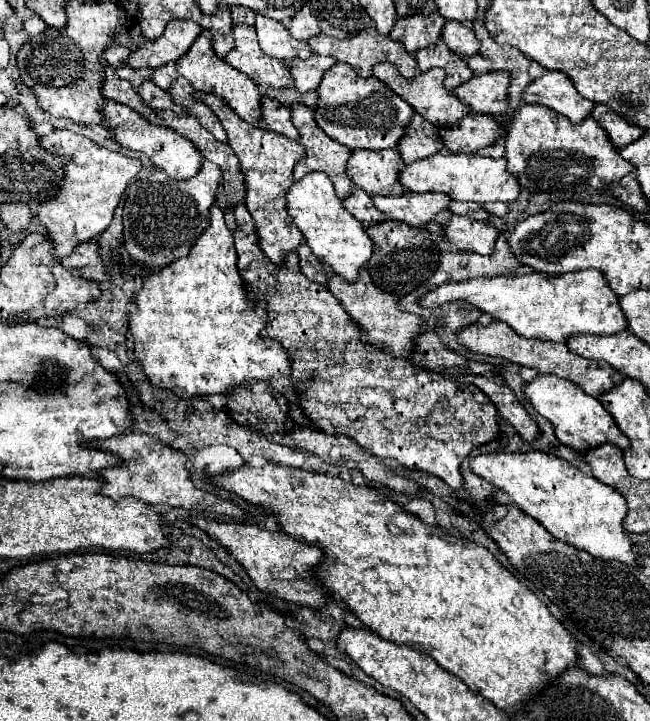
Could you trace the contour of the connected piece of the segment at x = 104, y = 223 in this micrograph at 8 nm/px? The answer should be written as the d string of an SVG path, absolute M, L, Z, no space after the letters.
M55 129L49 135L43 135L39 139L39 145L51 155L67 157L65 175L59 183L57 193L49 201L39 203L35 209L35 217L49 233L47 239L53 243L55 257L63 259L73 251L73 247L77 247L77 243L91 241L109 227L115 207L129 181L141 171L141 161L133 161L125 155L99 147L91 139L73 131Z

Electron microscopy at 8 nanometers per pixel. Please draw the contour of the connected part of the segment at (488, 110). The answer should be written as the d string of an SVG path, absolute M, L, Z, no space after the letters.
M489 71L471 77L467 83L453 89L457 99L461 99L473 113L503 115L509 107L507 87L511 77L505 71Z

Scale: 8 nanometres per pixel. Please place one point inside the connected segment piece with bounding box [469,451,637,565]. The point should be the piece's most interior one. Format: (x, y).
(574, 507)

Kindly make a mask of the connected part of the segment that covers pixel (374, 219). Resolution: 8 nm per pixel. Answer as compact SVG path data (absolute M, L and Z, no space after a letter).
M353 187L351 195L347 199L343 199L343 207L365 227L373 225L373 223L381 223L385 217L381 215L381 211L377 211L373 207L371 195L367 195L365 191L361 191L359 187Z

